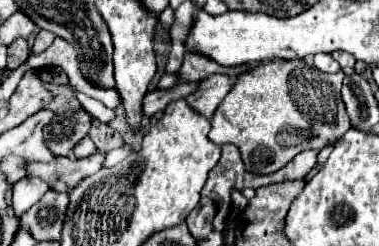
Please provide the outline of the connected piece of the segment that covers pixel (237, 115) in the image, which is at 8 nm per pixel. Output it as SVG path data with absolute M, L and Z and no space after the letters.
M271 60L261 62L253 70L241 74L235 86L219 104L217 112L211 118L209 138L215 144L235 144L241 152L243 164L251 174L273 174L283 168L289 160L293 160L301 150L317 148L321 150L327 142L335 142L343 132L351 128L349 116L345 112L341 100L341 82L345 74L339 70L337 74L325 74L315 70L315 66L305 60Z

